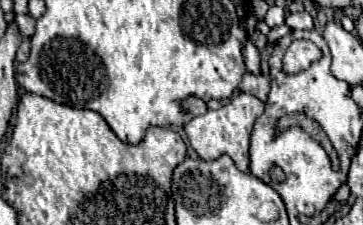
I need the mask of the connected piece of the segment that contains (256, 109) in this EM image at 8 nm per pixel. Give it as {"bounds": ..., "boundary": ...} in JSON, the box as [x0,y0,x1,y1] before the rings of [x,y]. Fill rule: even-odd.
{"bounds":[184,92,264,172],"boundary":[[[240,92],[236,98],[232,98],[228,104],[224,104],[218,110],[208,110],[204,116],[196,116],[192,118],[186,126],[184,132],[192,144],[192,148],[196,150],[196,154],[204,160],[214,160],[220,156],[230,156],[234,160],[234,164],[238,166],[238,170],[248,172],[250,166],[250,158],[248,158],[248,146],[250,146],[250,134],[252,134],[252,126],[254,120],[262,114],[264,110],[264,102],[260,102],[256,96],[252,94],[244,94]]]}

